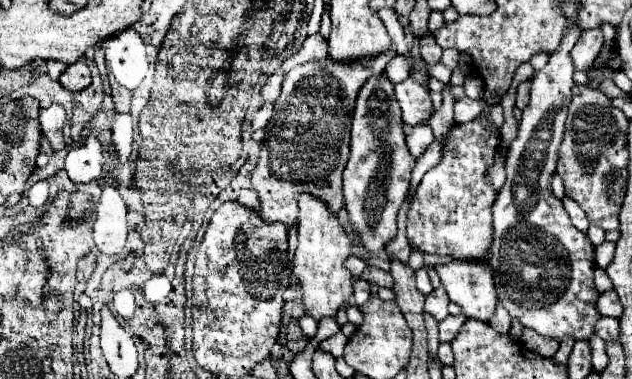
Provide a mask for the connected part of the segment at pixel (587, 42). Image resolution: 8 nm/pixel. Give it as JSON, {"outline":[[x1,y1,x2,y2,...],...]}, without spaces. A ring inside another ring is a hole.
{"outline":[[596,27,596,29,586,29,582,33,582,37,578,39,578,43,574,45,572,49,572,59,574,59,574,67,578,71,586,71,594,59,598,57,598,51,602,49,602,43,604,43,604,37,602,37,602,29]]}

